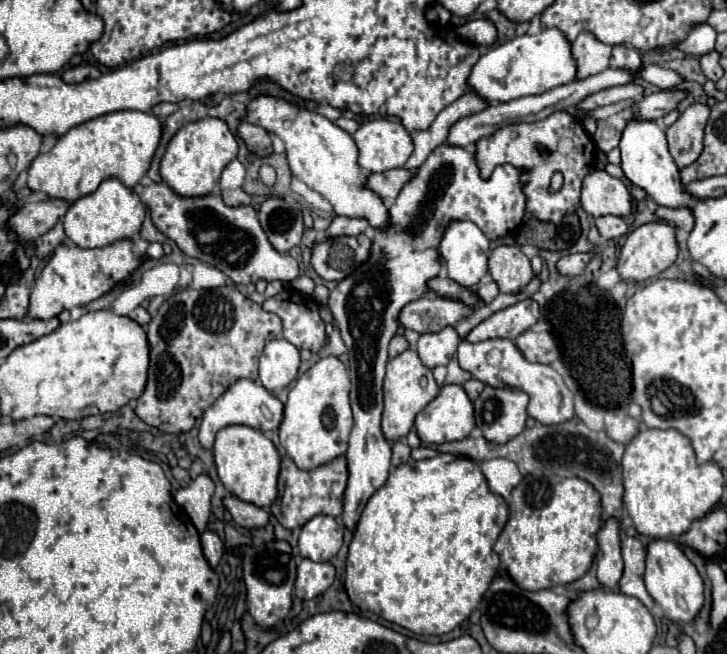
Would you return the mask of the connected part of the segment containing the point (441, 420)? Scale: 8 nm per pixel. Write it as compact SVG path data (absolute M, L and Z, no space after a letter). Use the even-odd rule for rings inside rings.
M446 384L438 396L416 416L416 432L426 444L462 440L474 428L472 402L462 386Z

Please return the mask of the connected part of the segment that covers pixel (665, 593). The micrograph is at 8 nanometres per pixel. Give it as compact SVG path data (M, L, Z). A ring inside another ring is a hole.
M656 538L650 544L646 544L644 584L650 596L656 600L656 604L660 604L660 608L664 610L664 616L672 622L692 622L704 604L702 578L696 566L684 556L684 552L672 540Z

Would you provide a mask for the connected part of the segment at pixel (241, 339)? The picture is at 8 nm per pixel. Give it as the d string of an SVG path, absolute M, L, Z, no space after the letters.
M222 286L214 290L194 290L186 288L168 298L152 316L148 328L148 346L150 346L150 368L148 382L142 396L136 400L136 416L146 424L166 432L182 434L188 432L196 418L210 408L220 394L224 394L240 378L258 378L258 358L268 340L282 338L282 320L262 310L256 302L246 298L236 286Z

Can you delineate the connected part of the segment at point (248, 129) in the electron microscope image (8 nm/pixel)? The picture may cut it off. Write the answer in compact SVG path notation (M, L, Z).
M242 122L238 126L238 136L248 144L250 150L254 150L258 156L266 156L272 152L272 142L270 136L264 128L258 128L250 122Z

